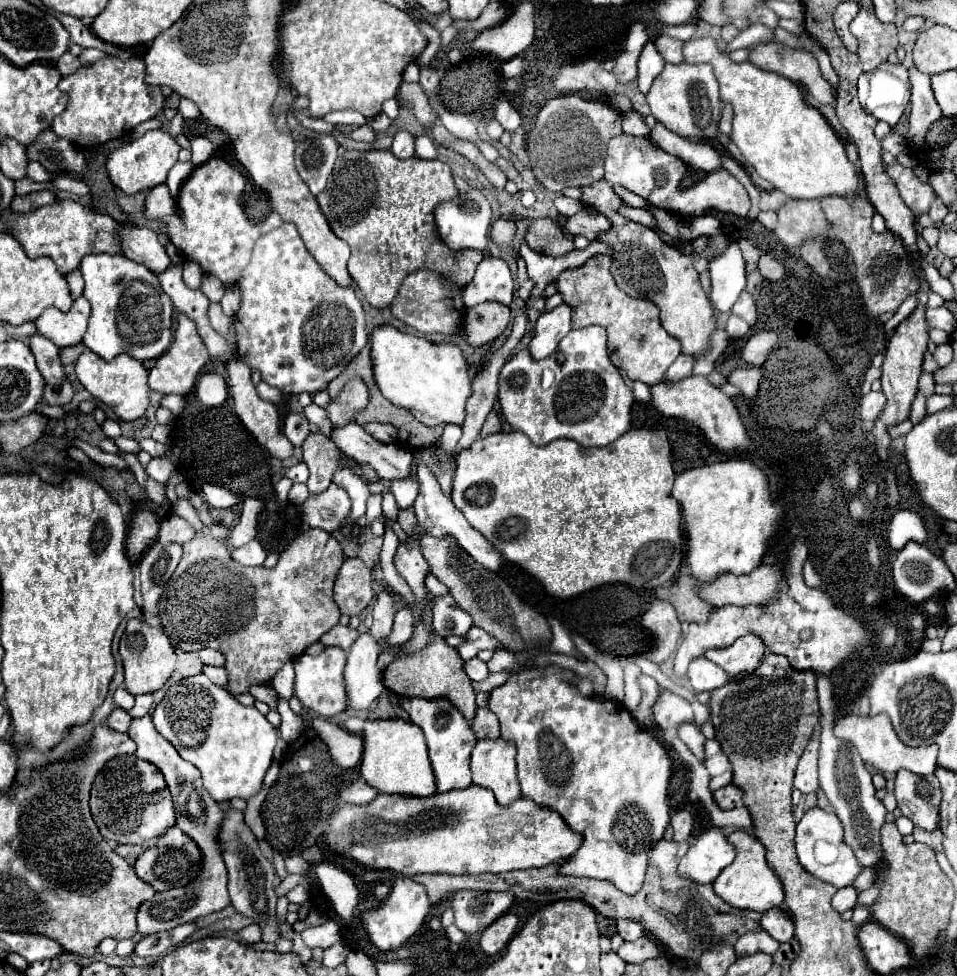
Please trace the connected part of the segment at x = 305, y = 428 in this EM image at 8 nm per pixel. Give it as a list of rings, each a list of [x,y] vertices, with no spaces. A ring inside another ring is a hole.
[[[287,413],[285,421],[283,421],[283,431],[287,435],[287,439],[295,445],[301,447],[305,443],[305,439],[309,437],[311,425],[303,415],[295,415],[295,413]]]

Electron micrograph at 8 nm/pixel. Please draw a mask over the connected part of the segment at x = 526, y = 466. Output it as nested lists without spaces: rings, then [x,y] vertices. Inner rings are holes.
[[[645,427],[629,429],[611,445],[597,447],[597,449],[593,447],[587,449],[567,439],[551,441],[549,445],[537,447],[519,431],[511,431],[511,433],[501,431],[501,433],[493,433],[489,437],[477,439],[469,449],[463,449],[457,455],[457,467],[453,477],[453,503],[489,543],[493,543],[497,549],[503,551],[507,561],[523,567],[529,575],[539,579],[553,597],[569,599],[607,583],[627,583],[631,587],[657,589],[661,585],[675,581],[679,567],[683,563],[683,509],[679,501],[671,497],[673,481],[675,481],[675,471],[671,465],[671,447],[669,447],[665,429],[645,429]]]

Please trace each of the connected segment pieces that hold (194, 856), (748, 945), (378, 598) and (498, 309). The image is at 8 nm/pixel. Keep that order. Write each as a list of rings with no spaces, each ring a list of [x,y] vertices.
[[[171,827],[163,837],[159,837],[157,845],[143,851],[135,861],[135,873],[141,881],[149,883],[155,891],[167,891],[171,887],[185,887],[193,879],[197,879],[201,871],[201,849],[189,835],[185,835],[179,827]]]
[[[761,927],[753,933],[749,931],[749,933],[741,935],[735,943],[735,951],[739,955],[751,955],[751,953],[761,953],[761,951],[767,955],[773,955],[777,951],[777,947],[779,947],[779,943],[773,937],[769,937],[769,933]]]
[[[381,591],[375,595],[375,603],[373,603],[373,625],[369,629],[369,633],[381,641],[387,639],[391,625],[393,625],[393,617],[395,613],[405,607],[405,597],[397,591]]]
[[[485,301],[465,311],[465,337],[473,347],[497,339],[509,325],[509,307],[497,301]]]

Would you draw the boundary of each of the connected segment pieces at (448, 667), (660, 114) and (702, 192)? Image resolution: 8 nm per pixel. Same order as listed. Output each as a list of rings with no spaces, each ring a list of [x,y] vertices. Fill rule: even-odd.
[[[425,603],[423,607],[423,623],[425,627],[431,631],[431,643],[425,649],[419,649],[415,653],[399,653],[383,671],[383,683],[389,691],[393,691],[399,697],[447,697],[451,699],[461,711],[463,715],[471,721],[475,715],[475,691],[473,691],[473,681],[467,677],[467,673],[463,671],[463,659],[459,657],[457,649],[449,647],[445,643],[445,639],[441,635],[433,633],[431,627],[431,603]]]
[[[665,63],[663,71],[655,77],[647,103],[651,107],[651,115],[669,127],[673,133],[685,139],[713,139],[717,135],[717,125],[721,119],[721,101],[719,101],[719,81],[711,69],[711,65],[691,65],[691,63]]]
[[[621,133],[607,143],[607,159],[605,159],[605,181],[609,185],[621,185],[631,193],[643,197],[645,201],[669,211],[677,213],[683,219],[691,219],[703,215],[707,209],[735,213],[745,217],[749,213],[751,201],[745,187],[729,173],[729,189],[683,189],[681,179],[687,173],[687,165],[661,149],[657,149],[647,137],[633,137]]]

